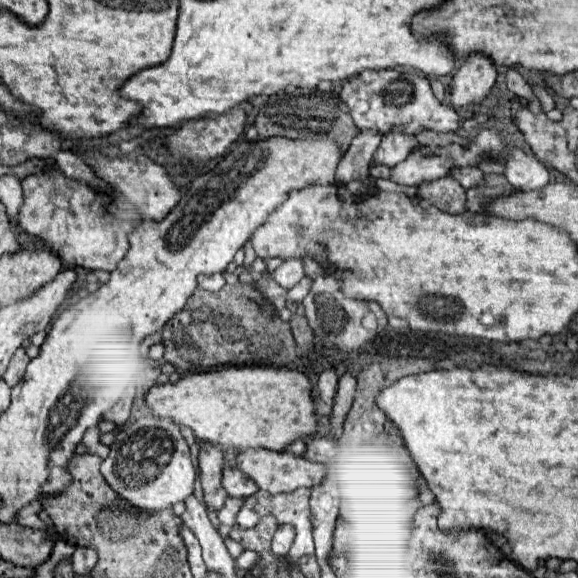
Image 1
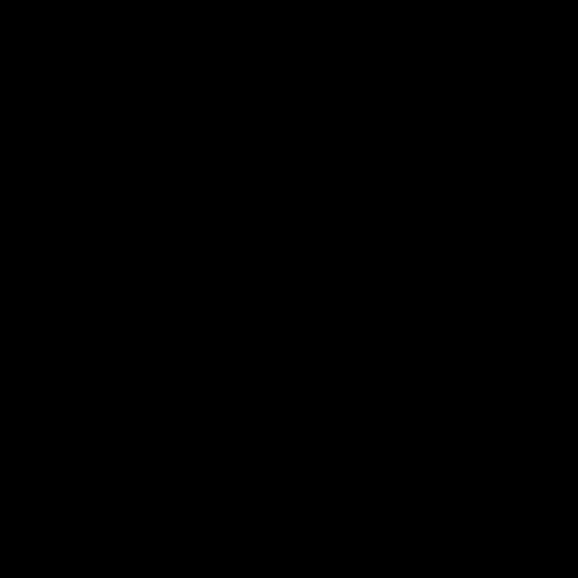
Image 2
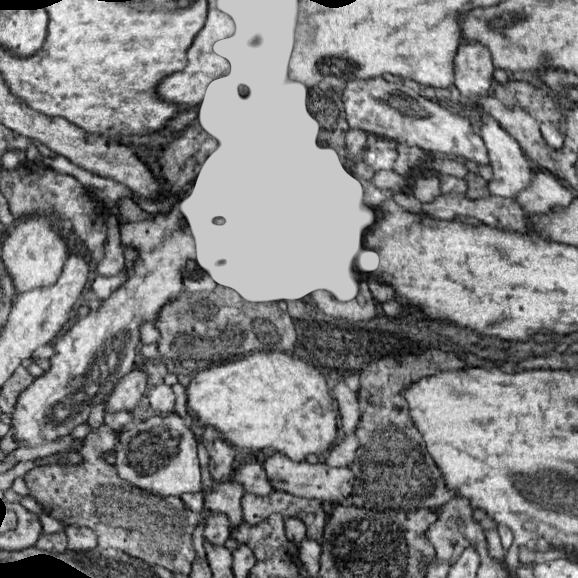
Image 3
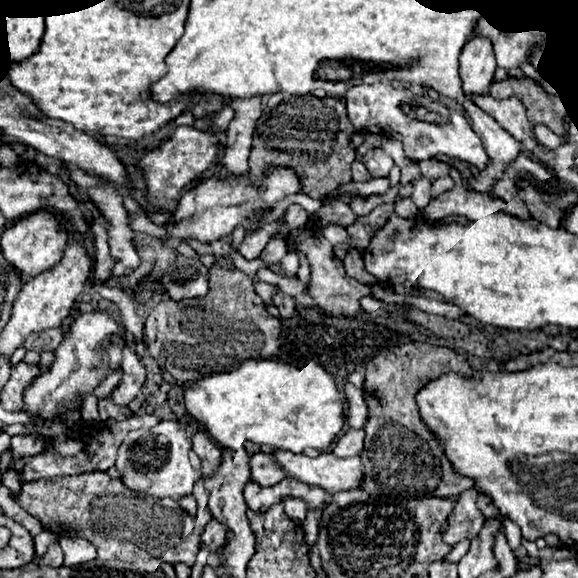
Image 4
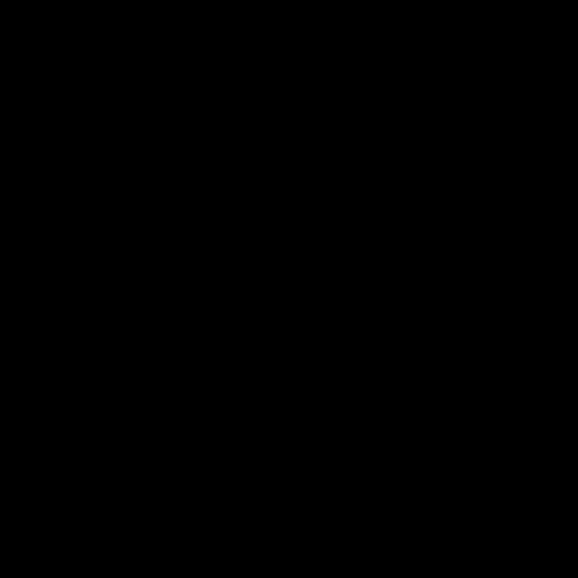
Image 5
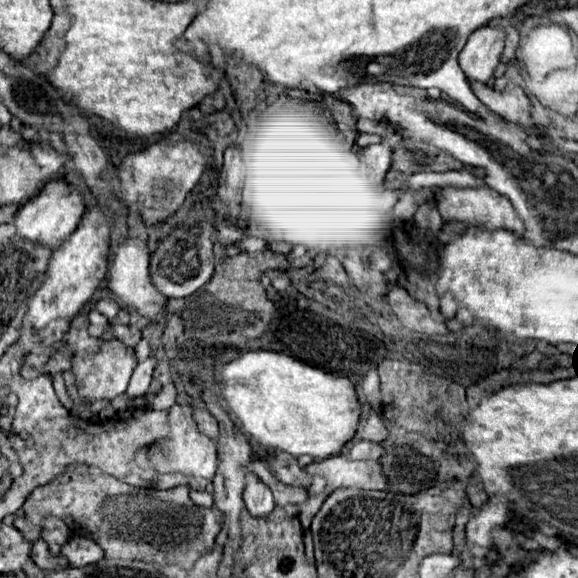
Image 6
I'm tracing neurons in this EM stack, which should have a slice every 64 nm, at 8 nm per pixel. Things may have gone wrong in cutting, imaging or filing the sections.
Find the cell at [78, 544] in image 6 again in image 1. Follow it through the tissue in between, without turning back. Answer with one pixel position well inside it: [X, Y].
[85, 561]

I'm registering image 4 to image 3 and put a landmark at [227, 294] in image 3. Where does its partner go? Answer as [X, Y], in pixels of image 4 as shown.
[218, 302]

